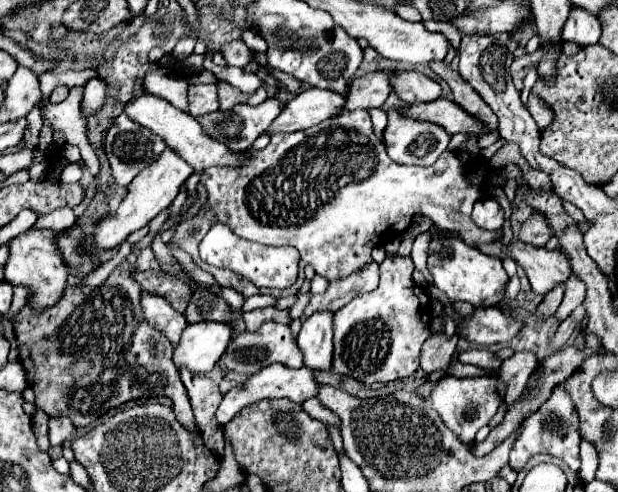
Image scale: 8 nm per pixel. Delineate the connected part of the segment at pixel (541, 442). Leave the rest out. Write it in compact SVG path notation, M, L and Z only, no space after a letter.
M557 385L553 395L533 413L529 415L523 425L521 425L521 435L517 437L513 449L511 449L511 457L509 457L509 465L511 469L519 471L523 469L523 465L527 465L527 461L537 455L537 453L547 453L553 455L557 459L561 459L571 471L579 471L581 467L581 459L579 459L579 417L577 411L573 409L573 401L571 397L565 393L563 385Z

